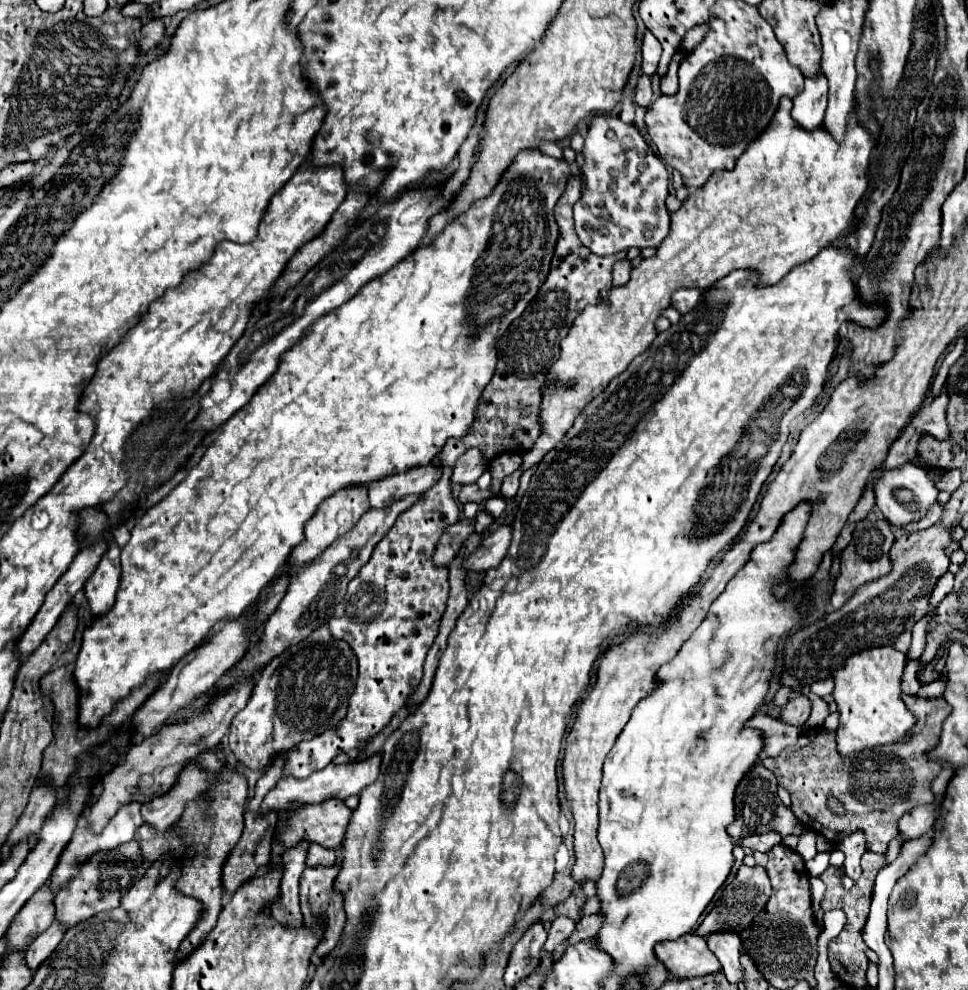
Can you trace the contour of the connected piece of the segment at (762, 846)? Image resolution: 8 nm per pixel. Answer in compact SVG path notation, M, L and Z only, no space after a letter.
M765 832L765 834L759 834L759 836L745 836L745 838L739 838L739 840L733 840L735 846L741 846L741 848L751 848L751 850L757 850L757 852L769 852L775 844L781 844L781 834L779 832Z

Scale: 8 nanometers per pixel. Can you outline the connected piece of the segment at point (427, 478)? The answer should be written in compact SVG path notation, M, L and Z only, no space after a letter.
M431 462L425 466L409 468L407 472L385 476L381 480L373 480L369 486L369 502L373 508L385 508L395 500L401 500L409 494L419 494L429 490L441 478L439 462Z

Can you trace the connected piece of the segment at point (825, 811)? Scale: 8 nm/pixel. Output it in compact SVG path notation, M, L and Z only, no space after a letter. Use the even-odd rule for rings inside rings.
M901 694L901 700L915 714L917 722L903 740L881 746L879 758L859 758L861 754L843 756L837 752L835 734L813 730L807 734L805 746L783 750L777 758L763 760L763 764L777 776L779 786L791 794L791 812L803 826L817 830L817 834L833 844L861 830L865 834L867 850L885 854L887 844L897 836L899 818L915 806L933 802L929 786L941 766L929 752L939 744L941 728L951 714L951 708L945 704L943 696L925 700L921 696ZM829 796L845 806L845 814L835 814L829 808Z

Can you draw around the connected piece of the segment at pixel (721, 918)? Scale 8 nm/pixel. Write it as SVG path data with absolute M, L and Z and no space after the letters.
M741 866L735 880L721 890L721 894L717 896L717 900L713 902L713 908L709 910L709 914L703 918L703 922L697 926L695 934L699 936L709 936L711 932L737 932L741 934L741 930L745 930L753 916L757 916L757 912L761 912L761 908L765 908L765 902L771 896L771 882L769 876L765 872L763 866Z

